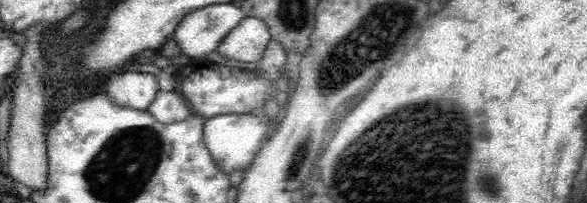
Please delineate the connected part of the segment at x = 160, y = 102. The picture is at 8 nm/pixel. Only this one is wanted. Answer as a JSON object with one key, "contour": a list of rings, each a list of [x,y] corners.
{"contour":[[[159,90],[147,110],[158,122],[164,124],[183,121],[189,117],[190,107],[179,95],[178,91],[173,93]]]}

